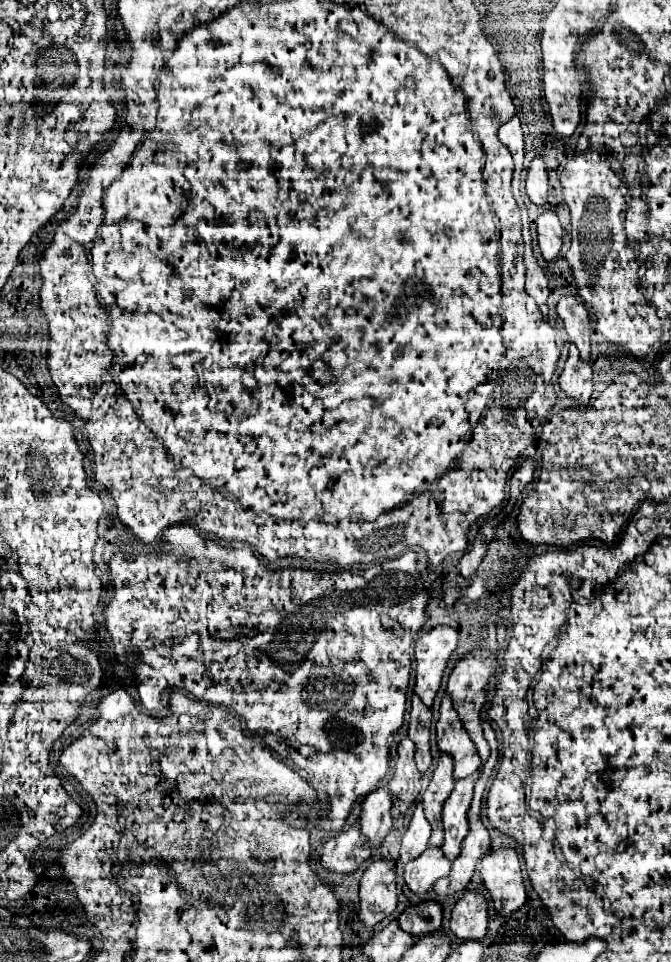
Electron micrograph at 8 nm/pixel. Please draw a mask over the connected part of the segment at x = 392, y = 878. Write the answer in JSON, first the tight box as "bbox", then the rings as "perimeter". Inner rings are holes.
{"bbox":[360,860,396,926],"perimeter":[[[374,860],[360,880],[360,920],[368,926],[382,922],[396,908],[396,874],[390,862]]]}

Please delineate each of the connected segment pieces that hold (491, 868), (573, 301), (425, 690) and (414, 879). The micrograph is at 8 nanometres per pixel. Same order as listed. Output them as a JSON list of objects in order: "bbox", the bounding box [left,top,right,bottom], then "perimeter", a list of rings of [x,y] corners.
[{"bbox":[480,848,526,914],"perimeter":[[[502,848],[480,860],[480,876],[498,914],[510,914],[526,902],[522,864],[516,848]]]},{"bbox":[556,296,592,360],"perimeter":[[[564,296],[558,306],[556,306],[558,316],[564,322],[564,328],[570,336],[570,342],[574,342],[580,350],[580,358],[588,360],[590,356],[590,334],[592,334],[592,320],[590,314],[586,310],[586,306],[582,304],[580,298],[576,296]]]},{"bbox":[414,626,458,706],"perimeter":[[[436,626],[416,640],[416,684],[414,692],[426,706],[432,706],[442,684],[444,668],[458,646],[458,632],[450,626]]]},{"bbox":[404,846,450,892],"perimeter":[[[428,846],[418,858],[404,866],[404,880],[412,892],[424,892],[434,886],[434,882],[448,874],[450,862],[440,846]]]}]

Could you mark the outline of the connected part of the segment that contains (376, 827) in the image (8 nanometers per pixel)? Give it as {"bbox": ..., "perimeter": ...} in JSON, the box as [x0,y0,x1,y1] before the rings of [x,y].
{"bbox":[360,788,392,848],"perimeter":[[[378,788],[370,792],[362,802],[360,830],[364,836],[368,836],[372,848],[380,846],[386,832],[392,828],[390,808],[392,808],[392,794],[388,788]]]}

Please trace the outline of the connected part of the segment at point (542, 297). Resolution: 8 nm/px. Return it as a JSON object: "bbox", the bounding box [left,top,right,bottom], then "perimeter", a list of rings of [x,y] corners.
{"bbox":[524,260,548,314],"perimeter":[[[524,260],[526,264],[526,292],[538,302],[542,314],[548,314],[548,306],[546,306],[546,298],[548,298],[548,278],[542,270],[542,266],[538,264],[538,260]]]}

